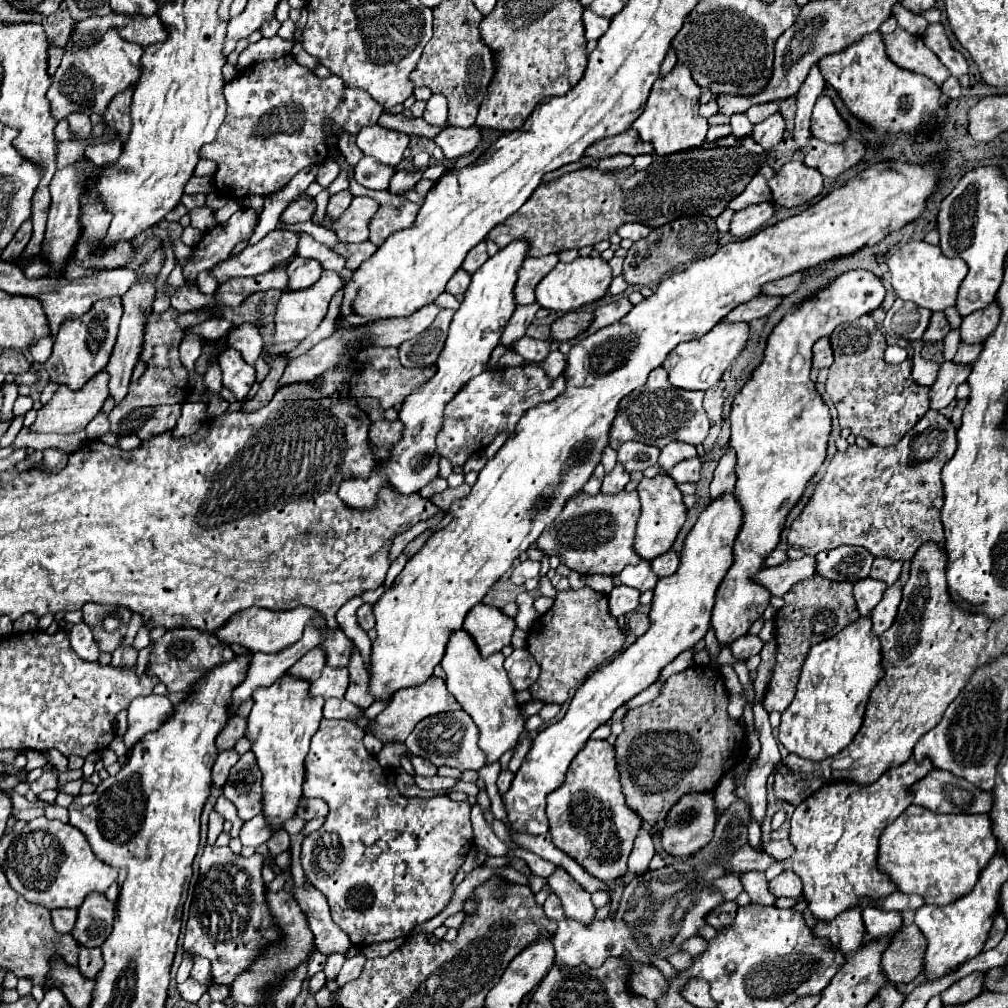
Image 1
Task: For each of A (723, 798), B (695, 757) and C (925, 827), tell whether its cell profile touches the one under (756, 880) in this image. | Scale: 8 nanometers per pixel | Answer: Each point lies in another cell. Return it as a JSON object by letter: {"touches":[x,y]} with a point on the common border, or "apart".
{"A":"apart","B":"apart","C":"apart"}

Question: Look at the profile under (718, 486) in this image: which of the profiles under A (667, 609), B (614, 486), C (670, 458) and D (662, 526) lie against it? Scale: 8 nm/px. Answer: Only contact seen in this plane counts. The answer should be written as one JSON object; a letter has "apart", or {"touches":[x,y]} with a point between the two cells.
{"A":{"touches":[721,496]},"B":"apart","C":"apart","D":"apart"}

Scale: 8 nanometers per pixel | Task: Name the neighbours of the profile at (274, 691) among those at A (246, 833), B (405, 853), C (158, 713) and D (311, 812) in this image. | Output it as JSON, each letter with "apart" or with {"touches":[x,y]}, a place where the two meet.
{"A":{"touches":[267,823]},"B":{"touches":[307,756]},"C":"apart","D":{"touches":[299,806]}}

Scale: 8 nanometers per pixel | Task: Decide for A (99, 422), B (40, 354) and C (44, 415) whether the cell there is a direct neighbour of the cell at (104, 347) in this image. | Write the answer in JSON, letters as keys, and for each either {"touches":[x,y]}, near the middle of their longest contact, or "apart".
{"A":"apart","B":{"touches":[51,351]},"C":{"touches":[83,384]}}

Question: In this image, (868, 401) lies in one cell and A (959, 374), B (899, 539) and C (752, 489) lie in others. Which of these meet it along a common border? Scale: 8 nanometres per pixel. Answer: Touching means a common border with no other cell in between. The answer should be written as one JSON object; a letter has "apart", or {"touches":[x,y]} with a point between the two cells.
{"A":{"touches":[929,396]},"B":{"touches":[904,433]},"C":{"touches":[849,322]}}

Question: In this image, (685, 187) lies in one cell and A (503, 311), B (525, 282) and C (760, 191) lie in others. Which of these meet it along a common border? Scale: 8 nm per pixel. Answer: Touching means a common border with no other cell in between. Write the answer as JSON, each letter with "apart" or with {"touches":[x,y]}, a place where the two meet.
{"A":{"touches":[521,237]},"B":{"touches":[543,255]},"C":{"touches":[744,187]}}

